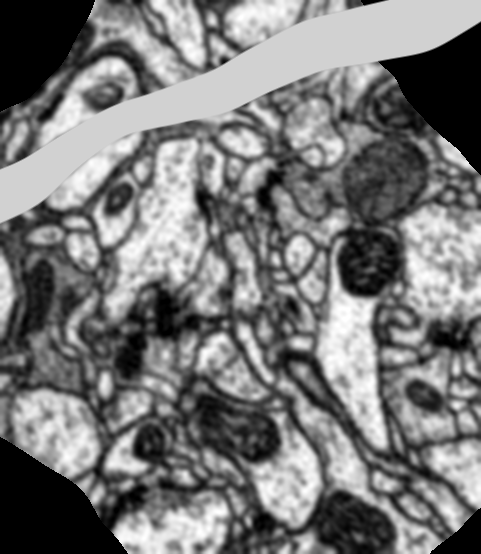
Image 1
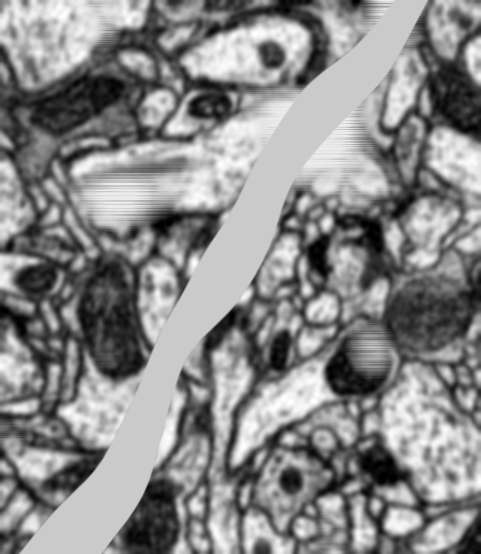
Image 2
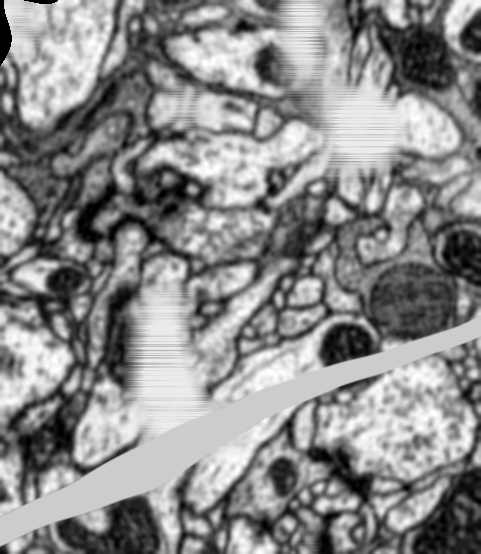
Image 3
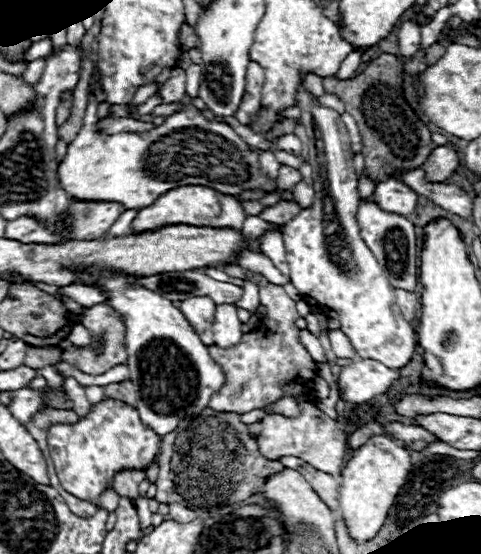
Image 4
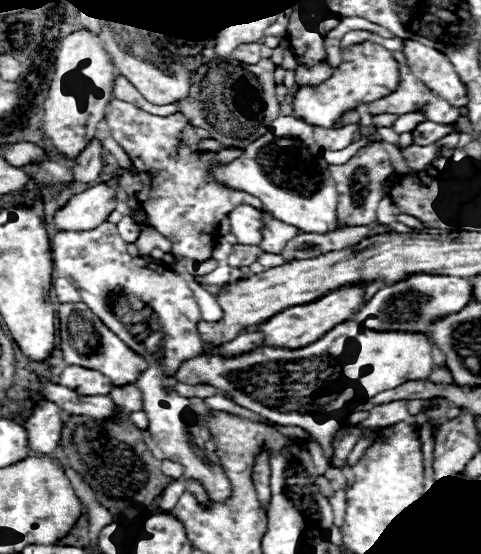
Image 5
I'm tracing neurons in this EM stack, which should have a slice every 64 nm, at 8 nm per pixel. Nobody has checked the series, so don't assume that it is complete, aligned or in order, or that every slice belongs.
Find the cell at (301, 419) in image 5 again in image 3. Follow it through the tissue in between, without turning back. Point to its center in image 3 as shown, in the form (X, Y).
(119, 409)

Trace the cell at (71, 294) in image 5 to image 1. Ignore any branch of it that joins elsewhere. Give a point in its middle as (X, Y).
(142, 168)

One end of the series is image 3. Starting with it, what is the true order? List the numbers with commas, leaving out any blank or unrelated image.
3, 1, 2, 4, 5

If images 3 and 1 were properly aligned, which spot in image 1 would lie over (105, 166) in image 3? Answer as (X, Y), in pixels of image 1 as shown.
(89, 323)

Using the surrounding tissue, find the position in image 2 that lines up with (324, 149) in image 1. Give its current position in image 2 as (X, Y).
(419, 253)

